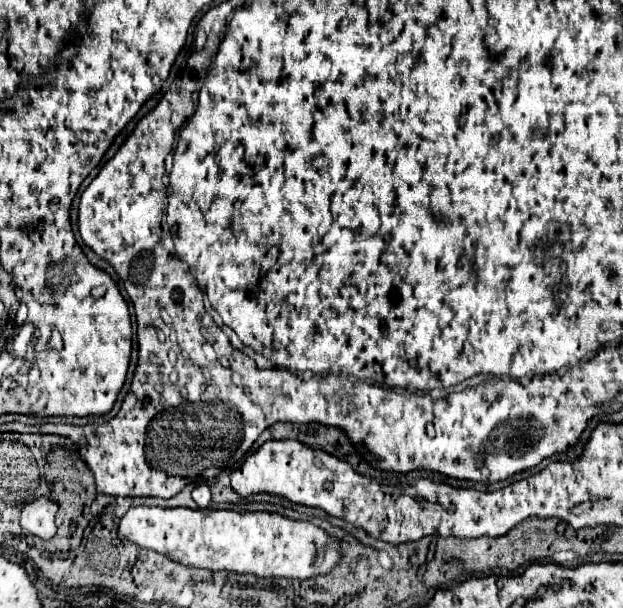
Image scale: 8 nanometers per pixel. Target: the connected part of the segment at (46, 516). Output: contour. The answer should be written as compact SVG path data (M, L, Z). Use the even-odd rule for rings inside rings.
M41 496L41 498L35 498L33 502L25 504L23 512L21 512L21 526L43 538L43 540L51 540L55 536L55 514L57 514L57 504L47 498L47 496Z

